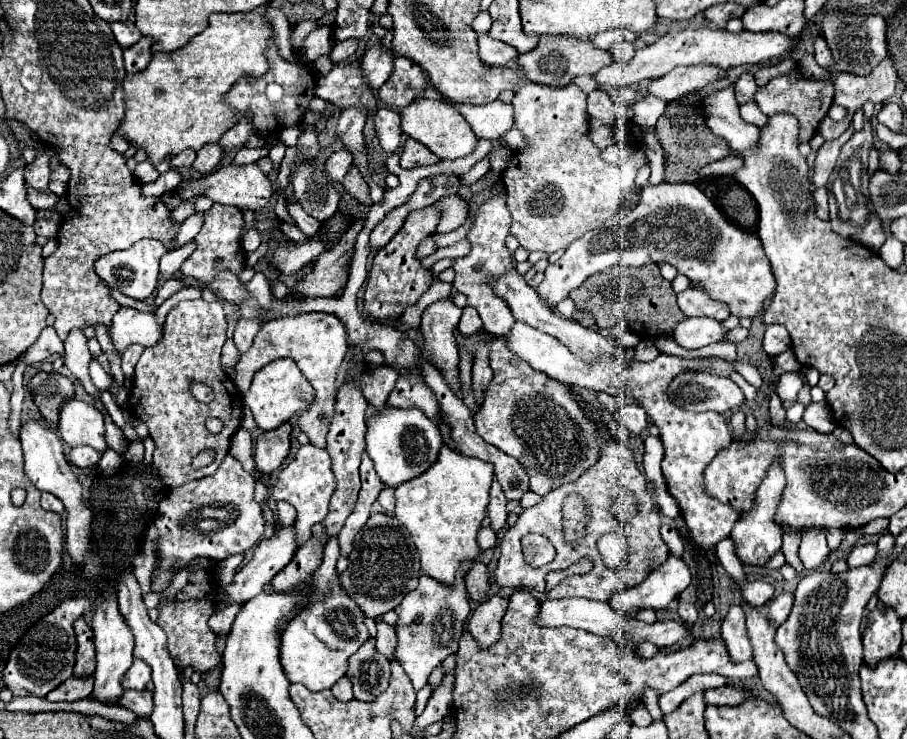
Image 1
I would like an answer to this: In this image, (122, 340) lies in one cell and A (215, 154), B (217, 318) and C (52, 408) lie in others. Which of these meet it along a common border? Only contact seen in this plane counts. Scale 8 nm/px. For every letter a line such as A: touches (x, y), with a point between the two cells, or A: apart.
A: apart
B: touches (160, 340)
C: apart

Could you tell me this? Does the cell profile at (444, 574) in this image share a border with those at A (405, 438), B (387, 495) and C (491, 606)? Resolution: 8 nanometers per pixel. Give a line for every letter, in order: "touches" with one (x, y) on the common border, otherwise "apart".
A: touches (424, 472)
B: touches (394, 500)
C: apart

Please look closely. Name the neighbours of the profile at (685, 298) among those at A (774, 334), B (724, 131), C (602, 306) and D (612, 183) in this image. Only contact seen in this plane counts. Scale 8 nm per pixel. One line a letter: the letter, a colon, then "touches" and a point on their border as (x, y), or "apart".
A: apart
B: apart
C: touches (679, 308)
D: apart

